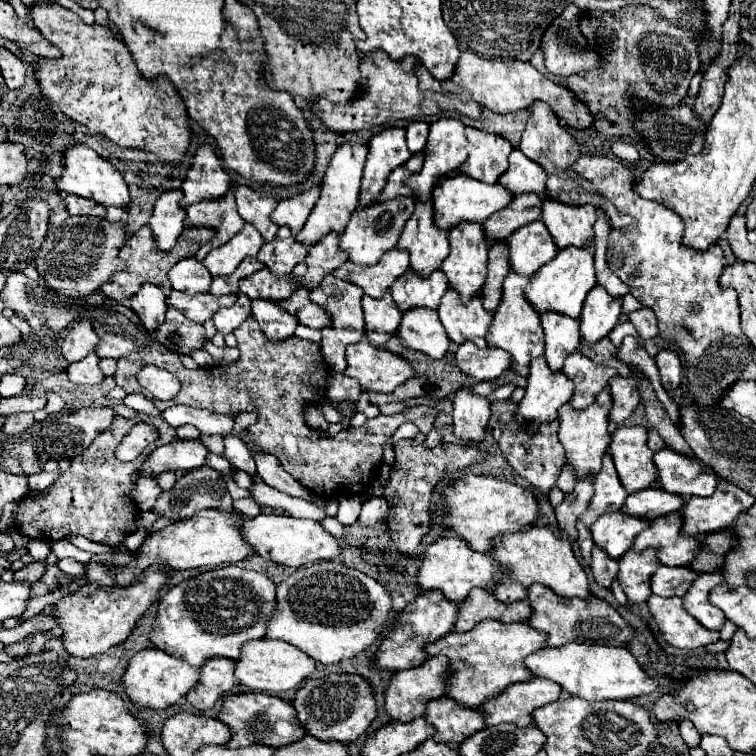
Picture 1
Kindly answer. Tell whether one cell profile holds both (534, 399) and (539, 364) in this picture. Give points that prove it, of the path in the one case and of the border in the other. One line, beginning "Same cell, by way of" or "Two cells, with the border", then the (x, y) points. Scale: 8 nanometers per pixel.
Same cell, by way of (536, 382)

